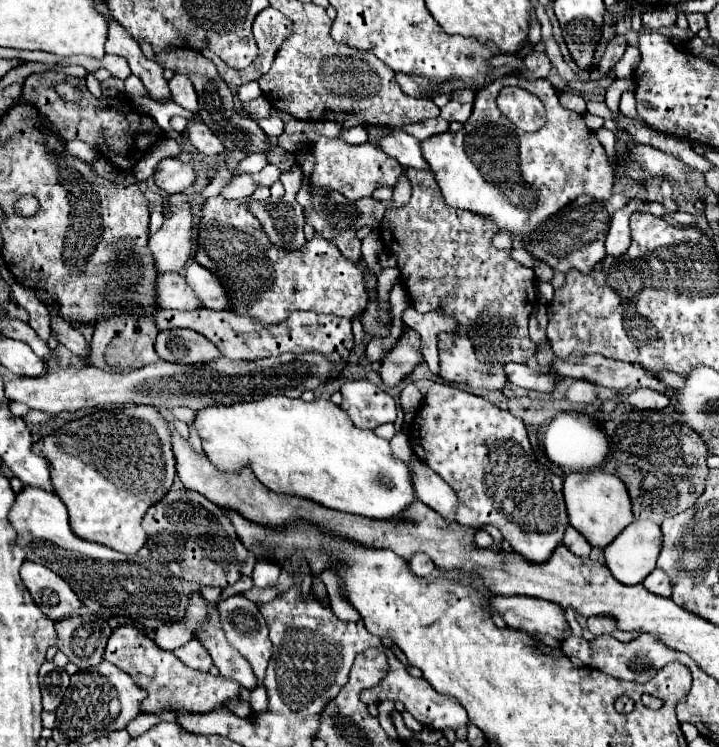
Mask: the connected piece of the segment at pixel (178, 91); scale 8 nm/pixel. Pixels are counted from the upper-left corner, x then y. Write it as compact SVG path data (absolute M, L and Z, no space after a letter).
M177 73L171 81L169 81L169 89L173 95L173 101L193 113L197 113L197 93L193 89L193 83L187 79L187 75Z

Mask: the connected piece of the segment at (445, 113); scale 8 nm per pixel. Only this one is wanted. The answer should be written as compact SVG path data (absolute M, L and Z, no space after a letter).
M449 101L443 109L441 109L441 117L445 121L457 121L457 123L465 123L471 117L473 105L471 103L457 103L457 101Z

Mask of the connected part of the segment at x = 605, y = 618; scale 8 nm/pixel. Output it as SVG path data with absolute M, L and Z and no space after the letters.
M595 615L587 619L587 629L593 635L603 635L603 633L613 633L617 631L617 623L615 619L611 619L609 615Z

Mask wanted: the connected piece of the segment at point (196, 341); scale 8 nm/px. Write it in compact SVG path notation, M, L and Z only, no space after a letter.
M191 329L161 331L155 341L155 351L171 363L203 363L219 357L219 349Z

